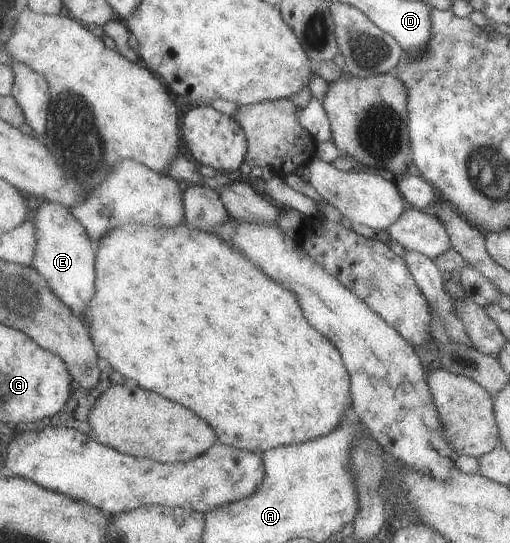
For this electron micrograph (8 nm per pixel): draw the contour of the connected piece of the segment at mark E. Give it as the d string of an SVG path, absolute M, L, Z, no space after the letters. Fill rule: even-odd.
M40 200L35 202L33 217L31 218L37 228L38 243L35 249L35 259L33 267L47 278L51 289L71 307L71 311L81 315L86 315L86 308L89 307L92 299L95 297L96 288L96 262L98 252L96 251L96 243L87 233L86 227L71 213L70 208L63 204L52 202L49 200Z

